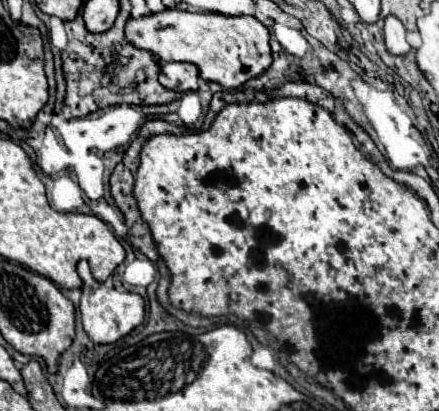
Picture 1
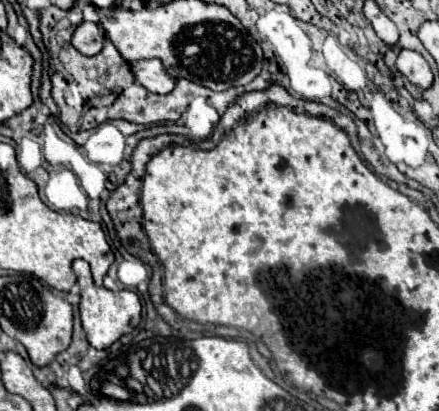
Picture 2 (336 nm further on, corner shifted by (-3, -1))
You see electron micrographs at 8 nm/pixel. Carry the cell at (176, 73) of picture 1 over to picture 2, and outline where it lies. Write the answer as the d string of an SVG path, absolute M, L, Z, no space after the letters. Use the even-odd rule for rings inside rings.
M148 59L148 61L138 61L130 65L136 77L136 83L146 87L152 93L166 95L176 87L176 79L168 75L166 67L162 65L160 59Z

